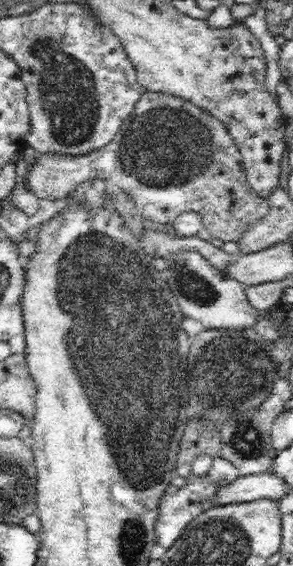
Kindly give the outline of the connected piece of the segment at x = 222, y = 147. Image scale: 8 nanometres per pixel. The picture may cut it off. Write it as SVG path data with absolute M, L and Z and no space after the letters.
M144 87L141 88L136 106L125 118L112 142L87 155L42 152L28 168L24 176L24 185L28 187L28 191L46 201L50 196L62 198L68 192L76 190L77 186L89 177L98 176L129 194L144 220L168 224L173 223L185 212L198 213L202 217L203 228L220 245L230 241L239 242L247 230L271 211L269 197L260 196L252 190L239 144L219 118L208 110L196 106L191 100L168 92L149 91Z

